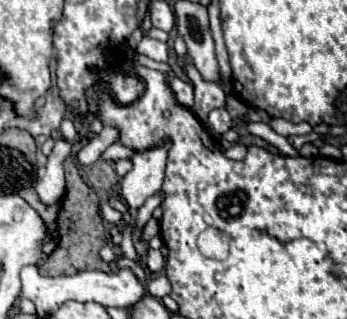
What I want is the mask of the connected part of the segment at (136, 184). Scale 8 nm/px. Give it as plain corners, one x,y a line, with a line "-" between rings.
170,140
148,150
140,150
132,158
134,168
120,182
122,198
132,210
138,210
148,196
152,196
162,188
168,150
170,150

